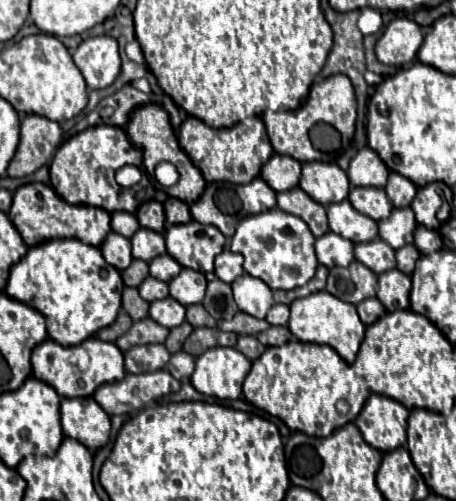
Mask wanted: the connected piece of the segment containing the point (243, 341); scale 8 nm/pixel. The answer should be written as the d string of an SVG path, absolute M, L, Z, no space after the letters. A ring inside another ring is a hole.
M239 336L237 350L241 354L245 354L249 360L255 360L255 358L259 358L259 354L263 354L265 346L255 336Z

